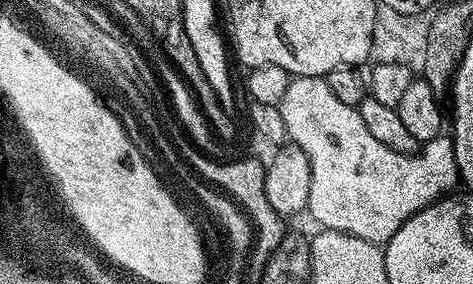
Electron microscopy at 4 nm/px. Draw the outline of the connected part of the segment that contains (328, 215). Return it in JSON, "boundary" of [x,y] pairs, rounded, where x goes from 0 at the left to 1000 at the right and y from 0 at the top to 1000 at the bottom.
{"boundary":[[[619,271],[590,380],[615,511],[638,521],[638,535],[647,535],[647,563],[655,563],[660,616],[649,750],[660,754],[670,799],[712,806],[715,817],[738,820],[767,845],[818,859],[833,817],[841,817],[841,803],[867,775],[867,761],[949,680],[951,627],[934,588],[888,585],[886,539],[844,542],[833,535],[833,521],[816,521],[816,507],[803,504],[782,468],[782,451],[765,437],[759,384],[723,366],[723,352],[698,324],[685,275]]]}

